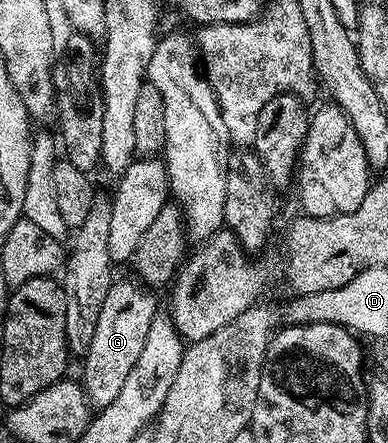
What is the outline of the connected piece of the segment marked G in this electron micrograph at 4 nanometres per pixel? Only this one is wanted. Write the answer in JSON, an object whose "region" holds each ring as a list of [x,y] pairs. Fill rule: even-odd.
{"region":[[[117,279],[109,287],[106,300],[102,304],[94,338],[90,341],[88,351],[82,356],[84,361],[84,392],[88,395],[88,403],[99,410],[110,406],[114,398],[122,390],[130,370],[138,362],[142,354],[142,346],[146,346],[146,334],[150,334],[150,322],[158,314],[153,289],[132,280]],[[133,280],[133,281],[132,281]]]}

